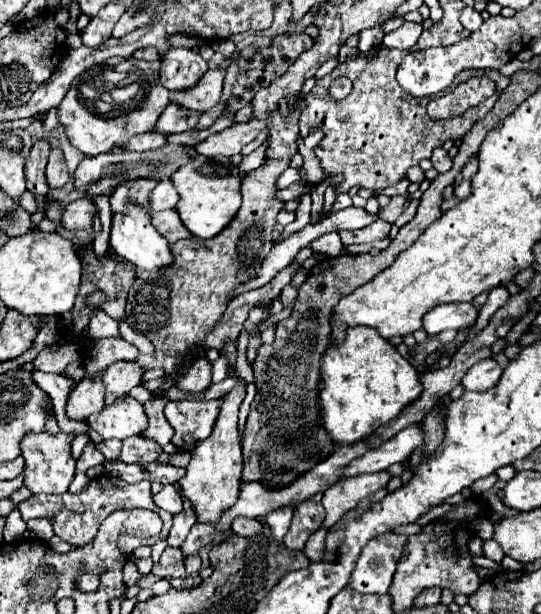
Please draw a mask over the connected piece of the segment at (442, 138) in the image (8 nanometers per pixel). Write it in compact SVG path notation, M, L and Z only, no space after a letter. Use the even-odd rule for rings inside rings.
M376 46L366 54L356 54L354 58L338 64L338 76L346 76L354 82L348 98L336 102L328 94L328 86L336 78L336 70L318 80L304 96L306 108L300 114L299 133L307 136L312 128L322 128L326 132L314 152L328 174L342 174L344 177L344 182L338 184L338 192L346 192L354 186L380 190L400 182L408 168L416 166L424 158L430 158L434 148L440 148L446 140L460 140L476 120L484 118L484 114L492 110L498 98L494 94L450 120L432 120L426 114L426 106L432 98L414 98L396 82L398 64L406 54L408 50L394 50L386 46ZM362 176L366 176L364 182L360 180Z

